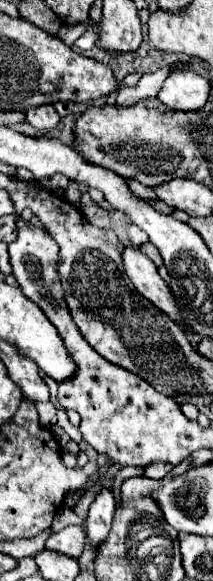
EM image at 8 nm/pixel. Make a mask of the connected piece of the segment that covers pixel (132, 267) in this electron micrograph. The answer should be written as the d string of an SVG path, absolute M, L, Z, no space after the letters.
M124 247L122 261L124 261L126 275L134 283L136 291L144 295L148 301L152 301L156 307L160 307L164 313L168 313L168 317L172 315L176 323L182 325L178 315L178 305L170 297L172 293L166 281L158 275L156 265L152 265L152 261L140 249L134 249L134 247Z

